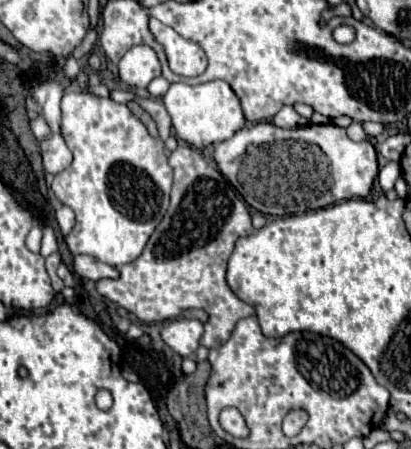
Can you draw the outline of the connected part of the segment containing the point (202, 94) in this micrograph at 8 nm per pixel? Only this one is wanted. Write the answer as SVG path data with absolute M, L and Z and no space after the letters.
M209 81L201 85L185 85L171 83L169 91L163 97L165 109L171 115L175 135L189 143L195 149L203 149L211 143L221 143L229 139L235 131L245 127L245 115L241 111L241 103L233 89L225 81Z

